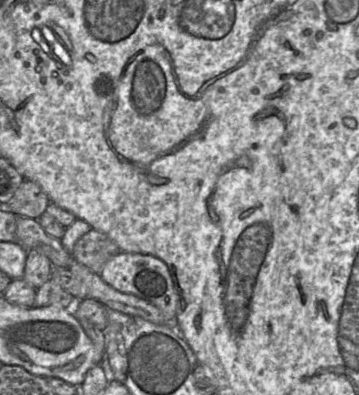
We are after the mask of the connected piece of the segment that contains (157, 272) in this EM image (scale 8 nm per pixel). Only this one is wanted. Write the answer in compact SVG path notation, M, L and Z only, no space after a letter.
M120 251L105 263L100 276L116 290L136 295L155 305L162 311L167 324L176 328L174 321L177 312L178 294L169 268L161 259L148 254Z

